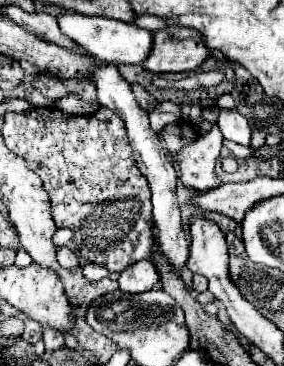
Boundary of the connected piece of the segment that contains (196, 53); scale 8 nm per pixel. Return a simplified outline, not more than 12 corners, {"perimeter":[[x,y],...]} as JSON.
{"perimeter":[[196,30],[154,32],[142,66],[156,74],[198,68],[210,52]]}

